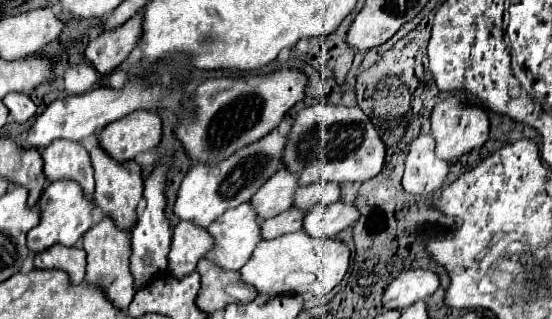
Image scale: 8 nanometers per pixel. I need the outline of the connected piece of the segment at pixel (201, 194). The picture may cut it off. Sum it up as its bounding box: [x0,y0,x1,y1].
[174,127,288,227]

